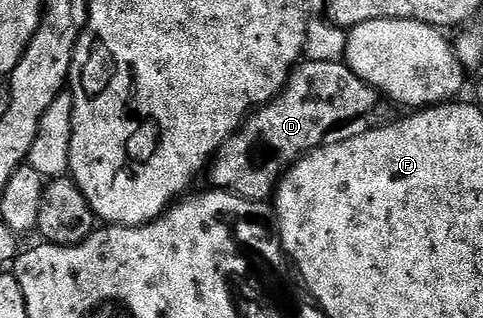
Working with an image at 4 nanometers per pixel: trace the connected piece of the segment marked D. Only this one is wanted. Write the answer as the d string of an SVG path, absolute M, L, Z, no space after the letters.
M301 61L288 77L284 91L255 111L222 144L210 163L211 185L251 202L267 203L289 166L321 145L335 126L366 117L375 108L376 101L376 91L344 62Z

